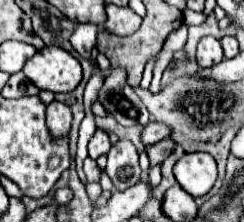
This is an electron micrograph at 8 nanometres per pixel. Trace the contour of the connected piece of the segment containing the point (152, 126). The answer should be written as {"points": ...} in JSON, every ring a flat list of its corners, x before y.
{"points":[[153,121,153,123,149,123,149,125,143,129,141,141,149,147,149,145,161,141,161,139,167,139,169,135,171,135,171,129,169,129,165,123,157,123,157,121]]}

